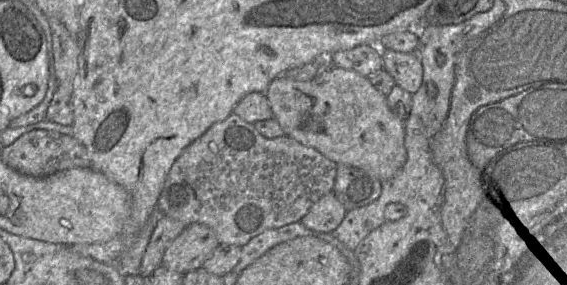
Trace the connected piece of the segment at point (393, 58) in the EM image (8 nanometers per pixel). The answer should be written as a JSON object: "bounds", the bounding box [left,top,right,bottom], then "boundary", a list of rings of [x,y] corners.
{"bounds":[381,50,423,94],"boundary":[[[381,50],[383,69],[393,77],[396,85],[411,94],[417,92],[423,76],[423,67],[419,57],[412,52]]]}

